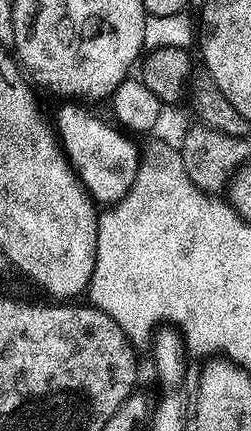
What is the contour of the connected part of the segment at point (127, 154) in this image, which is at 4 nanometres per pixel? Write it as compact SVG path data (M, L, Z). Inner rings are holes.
M63 102L56 114L53 116L53 124L57 129L57 135L61 141L61 148L65 153L67 163L71 165L80 183L83 184L88 195L99 206L110 206L116 204L126 192L133 186L135 176L141 167L139 160L139 148L134 144L132 137L126 131L120 130L114 123L102 120L99 116L94 116L87 107L79 102Z

